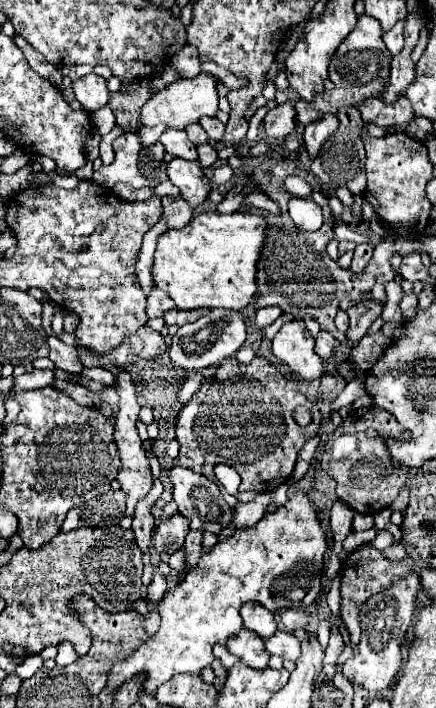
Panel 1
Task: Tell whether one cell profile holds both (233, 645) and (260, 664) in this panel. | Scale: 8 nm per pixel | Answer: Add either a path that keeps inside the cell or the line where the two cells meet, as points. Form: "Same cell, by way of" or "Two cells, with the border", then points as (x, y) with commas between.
Same cell, by way of (234, 645)

